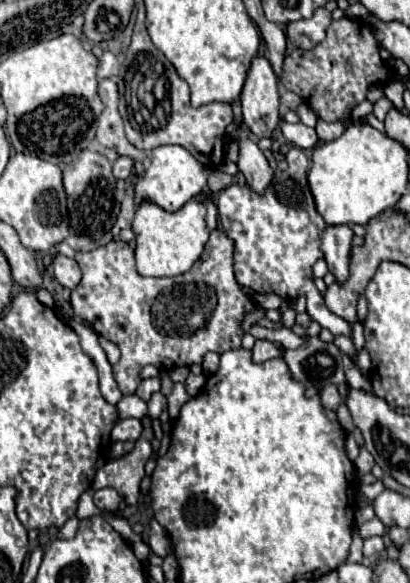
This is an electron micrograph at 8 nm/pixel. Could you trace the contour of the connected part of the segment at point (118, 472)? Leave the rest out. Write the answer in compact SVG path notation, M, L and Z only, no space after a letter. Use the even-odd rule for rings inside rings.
M145 418L141 420L143 432L141 438L135 442L133 452L121 456L119 460L110 460L105 466L99 468L92 480L91 487L99 490L104 487L115 488L129 504L135 492L135 504L139 504L141 498L141 490L139 484L145 476L145 462L151 456L151 438L153 438L153 430L151 420Z

